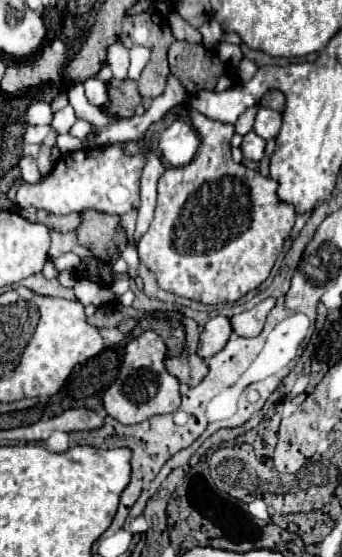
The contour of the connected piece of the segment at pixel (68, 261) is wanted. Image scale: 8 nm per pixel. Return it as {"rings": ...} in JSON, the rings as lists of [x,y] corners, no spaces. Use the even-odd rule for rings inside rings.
{"rings":[[[64,253],[60,257],[48,257],[48,261],[52,261],[58,271],[64,271],[64,269],[72,271],[72,269],[76,269],[80,265],[80,257],[76,253]]]}

